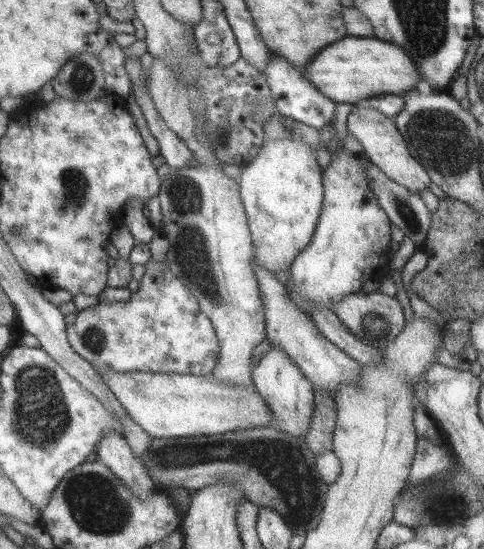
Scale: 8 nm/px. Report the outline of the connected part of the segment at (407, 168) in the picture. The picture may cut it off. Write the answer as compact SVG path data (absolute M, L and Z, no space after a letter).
M367 104L355 105L347 119L348 133L354 135L357 141L363 146L366 156L374 165L381 168L383 173L395 183L403 185L411 193L429 191L432 184L427 169L411 155L407 142L398 130L395 120L378 109Z

